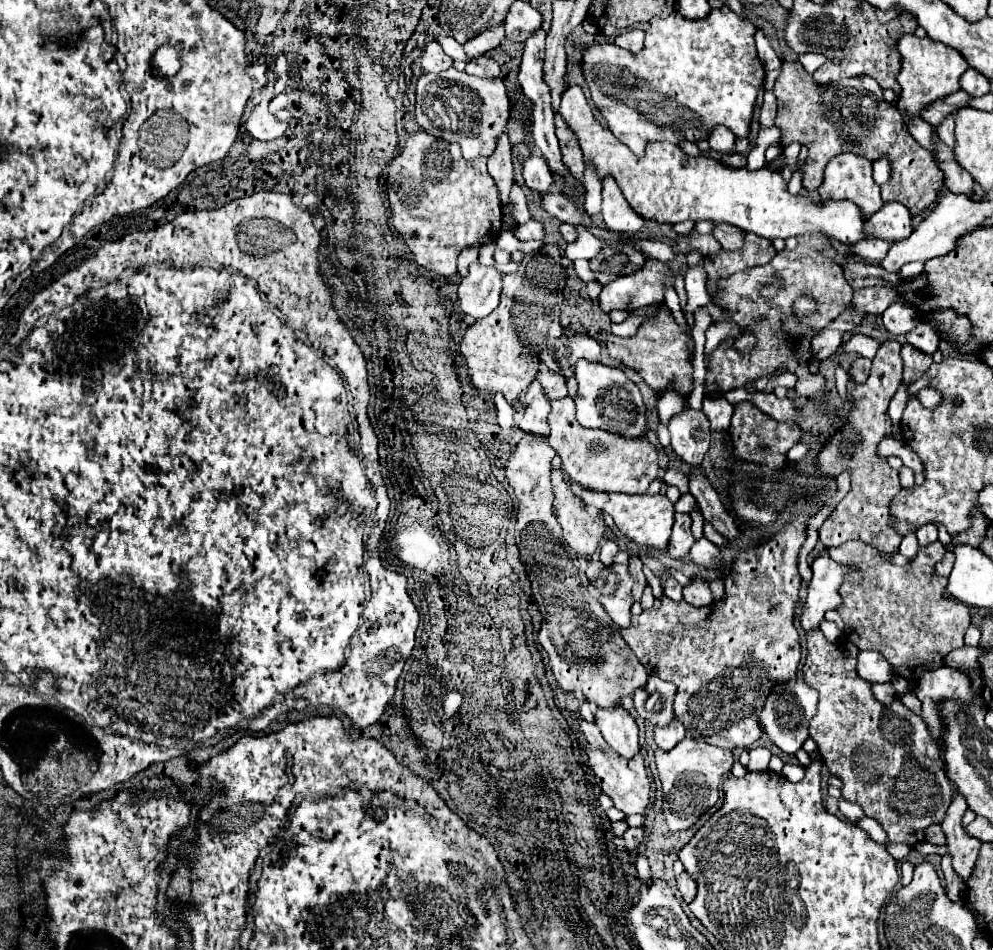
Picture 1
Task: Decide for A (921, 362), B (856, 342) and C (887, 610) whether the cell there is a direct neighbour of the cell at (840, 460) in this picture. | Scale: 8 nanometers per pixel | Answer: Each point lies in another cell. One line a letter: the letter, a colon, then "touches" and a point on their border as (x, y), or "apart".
A: touches (901, 363)
B: touches (876, 352)
C: touches (864, 543)

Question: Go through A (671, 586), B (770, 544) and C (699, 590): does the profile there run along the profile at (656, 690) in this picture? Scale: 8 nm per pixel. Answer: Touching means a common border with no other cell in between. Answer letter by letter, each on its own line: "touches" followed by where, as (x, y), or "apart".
A: apart
B: touches (673, 684)
C: apart

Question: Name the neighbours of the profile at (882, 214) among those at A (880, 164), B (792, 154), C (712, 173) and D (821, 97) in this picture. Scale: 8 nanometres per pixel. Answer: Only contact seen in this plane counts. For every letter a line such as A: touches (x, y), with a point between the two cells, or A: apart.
A: apart
B: apart
C: touches (862, 229)
D: touches (902, 205)

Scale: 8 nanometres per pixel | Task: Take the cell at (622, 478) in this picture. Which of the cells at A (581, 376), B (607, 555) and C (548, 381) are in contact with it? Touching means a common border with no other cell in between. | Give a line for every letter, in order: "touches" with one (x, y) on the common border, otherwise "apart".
A: touches (600, 428)
B: apart
C: touches (558, 398)

